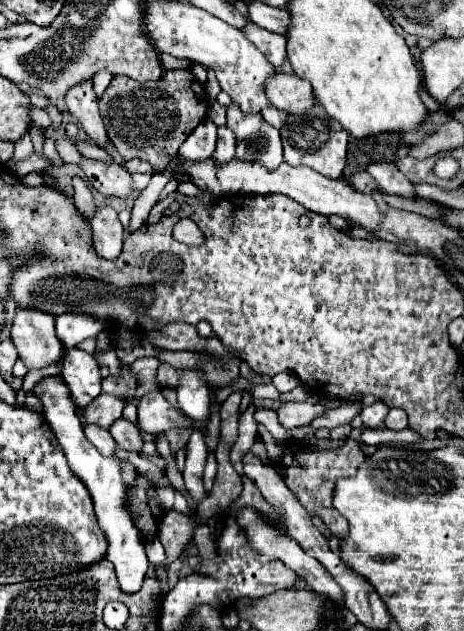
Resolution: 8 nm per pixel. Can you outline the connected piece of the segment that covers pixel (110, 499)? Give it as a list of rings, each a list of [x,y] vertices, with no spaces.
[[[59,376],[43,378],[33,388],[33,392],[41,394],[41,402],[45,402],[45,420],[49,422],[55,438],[59,440],[59,444],[63,448],[71,472],[77,474],[77,478],[81,478],[81,482],[89,490],[89,496],[91,496],[93,506],[95,506],[97,522],[99,522],[101,530],[107,536],[107,556],[105,558],[115,566],[121,590],[137,592],[141,588],[141,584],[143,584],[149,560],[147,560],[147,554],[145,554],[145,542],[143,542],[141,534],[137,532],[137,526],[133,524],[133,518],[131,518],[131,514],[127,510],[125,490],[123,490],[119,466],[113,464],[111,460],[103,458],[97,452],[97,448],[85,438],[83,426],[81,426],[81,422],[77,422],[75,404],[73,404],[73,400],[69,396],[67,386],[63,384],[63,380]]]

